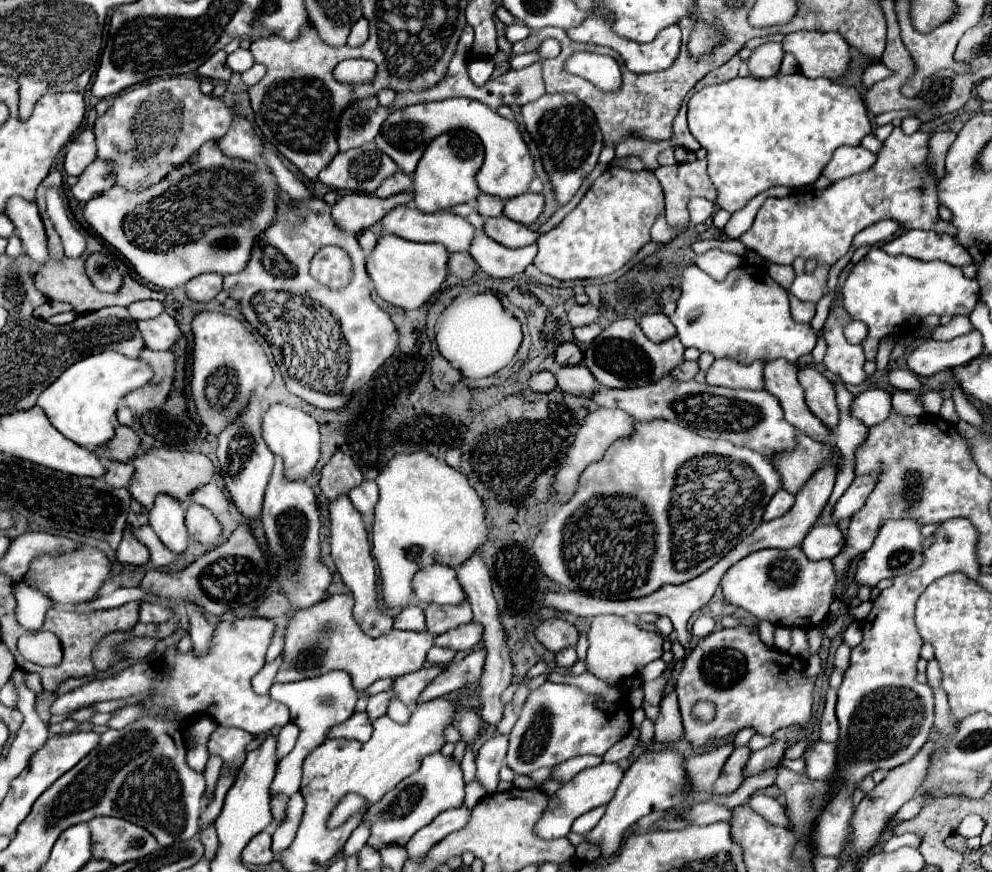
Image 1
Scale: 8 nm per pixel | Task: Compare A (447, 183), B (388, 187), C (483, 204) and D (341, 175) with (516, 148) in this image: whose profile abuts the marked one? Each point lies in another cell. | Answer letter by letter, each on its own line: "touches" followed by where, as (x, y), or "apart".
A: touches (457, 129)
B: touches (405, 172)
C: touches (494, 195)
D: touches (386, 154)

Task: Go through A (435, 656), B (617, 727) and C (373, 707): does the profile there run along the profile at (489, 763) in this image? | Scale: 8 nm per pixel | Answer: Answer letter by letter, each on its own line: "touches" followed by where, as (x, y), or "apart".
A: apart
B: touches (507, 749)
C: apart

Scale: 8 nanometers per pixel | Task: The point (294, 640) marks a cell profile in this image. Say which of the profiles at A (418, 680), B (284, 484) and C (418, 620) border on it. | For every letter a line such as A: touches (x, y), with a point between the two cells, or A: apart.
A: touches (410, 671)
B: touches (292, 616)
C: touches (410, 630)

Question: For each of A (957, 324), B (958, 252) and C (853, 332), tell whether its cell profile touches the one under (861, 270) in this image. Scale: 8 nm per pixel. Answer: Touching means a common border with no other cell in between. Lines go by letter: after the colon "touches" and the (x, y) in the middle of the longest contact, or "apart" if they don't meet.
A: touches (962, 314)
B: touches (918, 259)
C: touches (866, 328)

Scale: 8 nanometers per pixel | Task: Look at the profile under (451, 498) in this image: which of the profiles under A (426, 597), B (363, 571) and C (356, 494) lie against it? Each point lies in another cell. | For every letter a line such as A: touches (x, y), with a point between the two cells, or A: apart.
A: touches (426, 566)
B: touches (371, 552)
C: touches (375, 505)

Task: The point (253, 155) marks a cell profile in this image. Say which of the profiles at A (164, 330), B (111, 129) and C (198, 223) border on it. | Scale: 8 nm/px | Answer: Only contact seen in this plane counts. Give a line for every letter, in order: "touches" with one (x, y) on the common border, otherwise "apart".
A: apart
B: touches (228, 128)
C: touches (235, 157)

